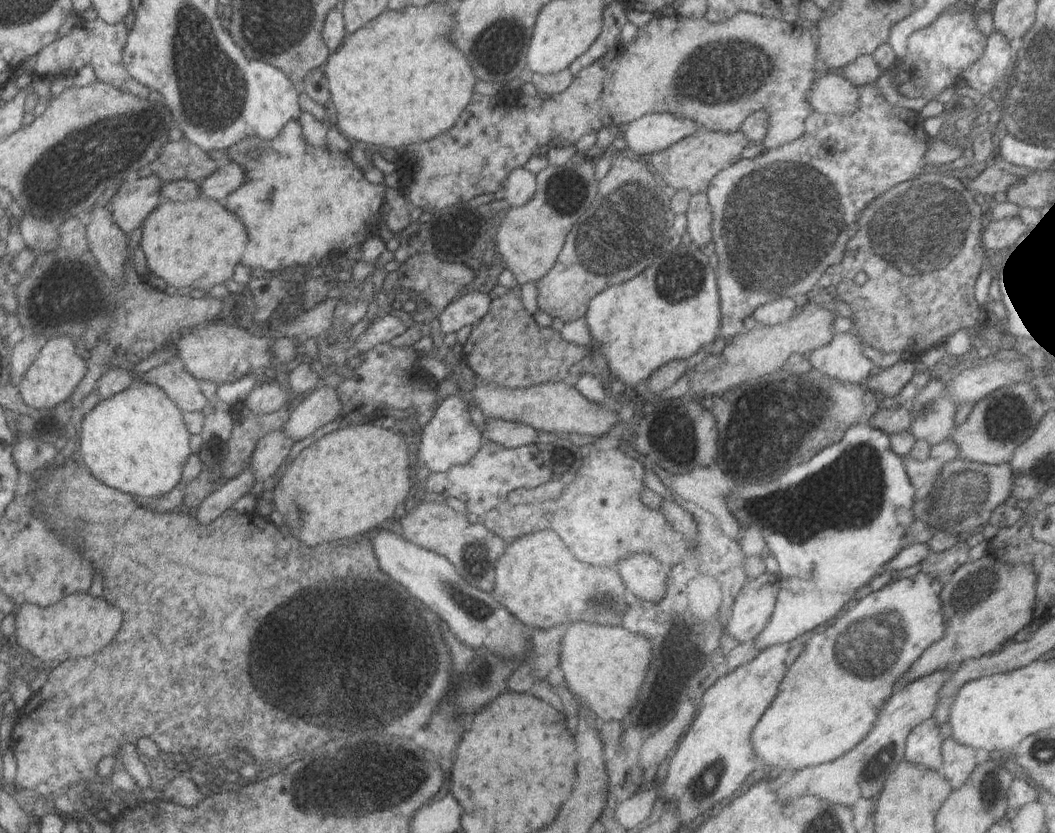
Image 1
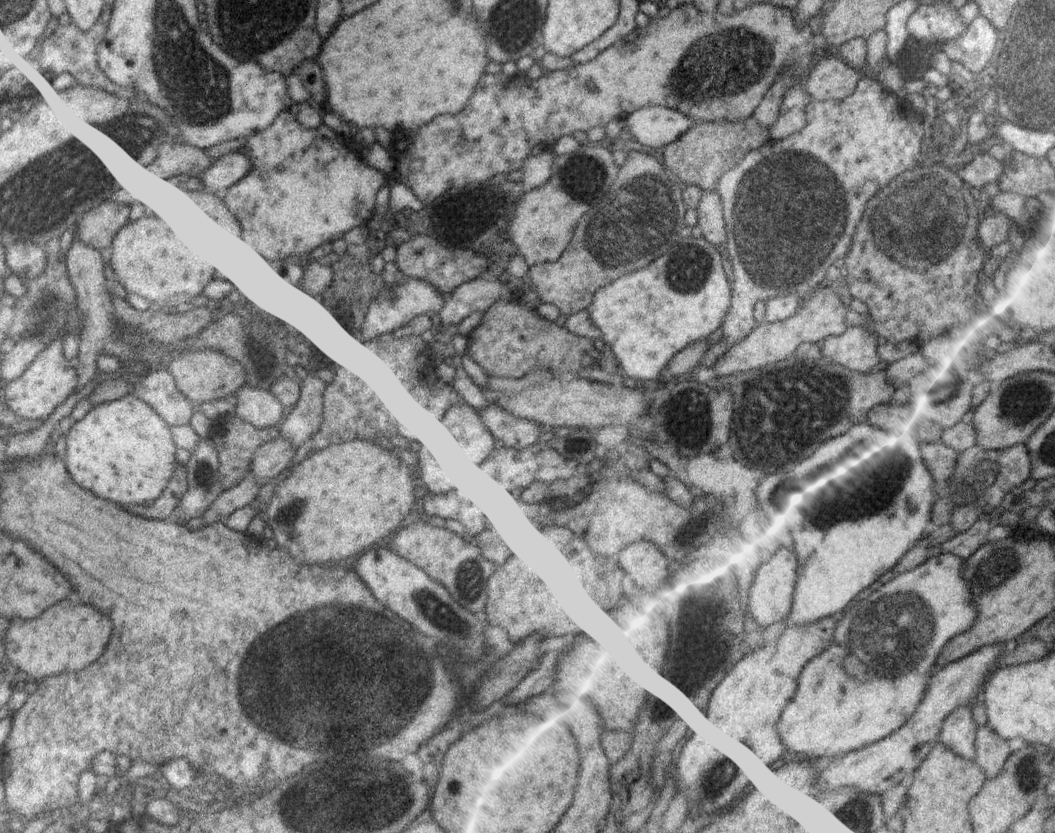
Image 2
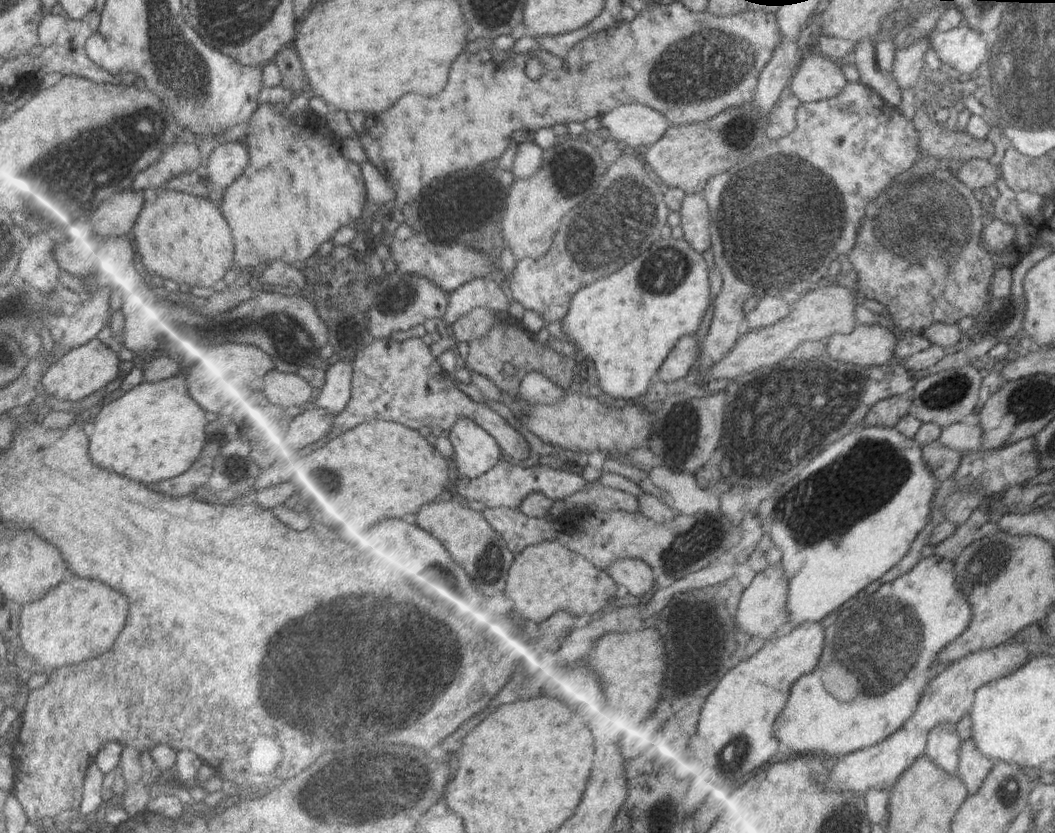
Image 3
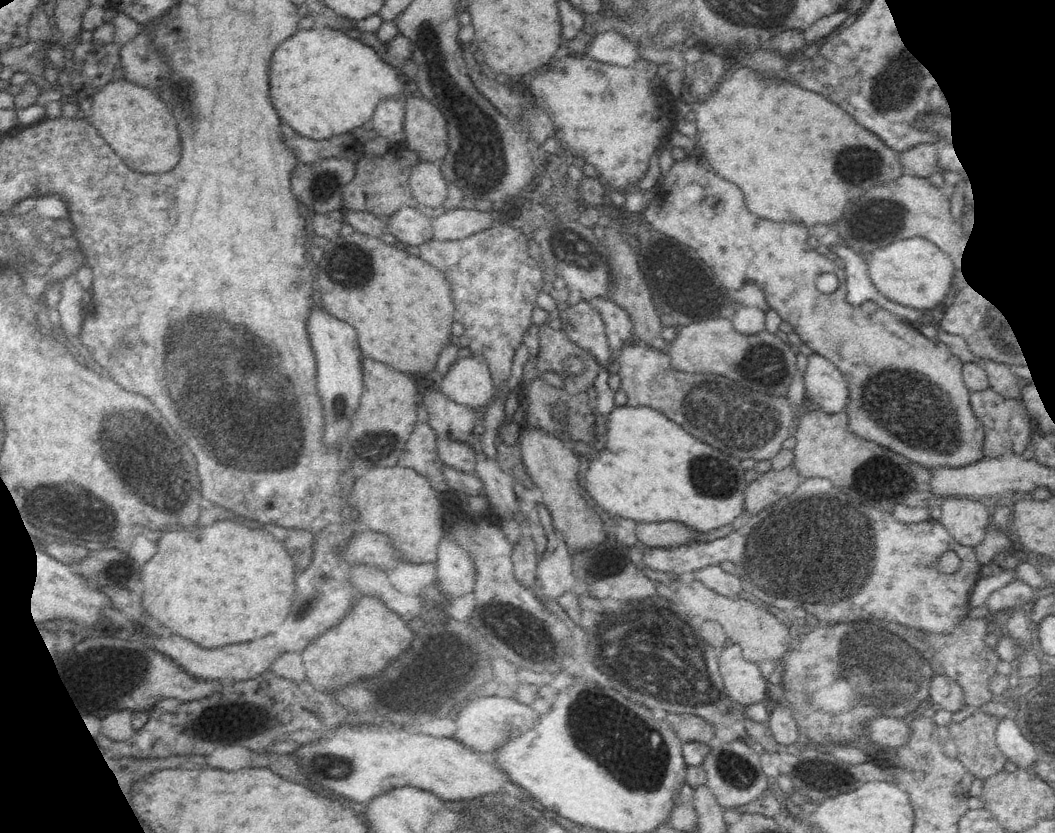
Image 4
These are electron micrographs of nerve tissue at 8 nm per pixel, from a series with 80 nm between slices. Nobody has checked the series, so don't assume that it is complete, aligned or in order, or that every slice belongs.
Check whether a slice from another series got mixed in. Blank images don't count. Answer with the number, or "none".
none

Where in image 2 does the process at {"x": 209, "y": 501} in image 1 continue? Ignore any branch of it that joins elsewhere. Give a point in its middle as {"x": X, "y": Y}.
{"x": 244, "y": 495}

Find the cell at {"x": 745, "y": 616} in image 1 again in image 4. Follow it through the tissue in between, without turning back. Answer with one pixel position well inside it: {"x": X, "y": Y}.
{"x": 485, "y": 725}

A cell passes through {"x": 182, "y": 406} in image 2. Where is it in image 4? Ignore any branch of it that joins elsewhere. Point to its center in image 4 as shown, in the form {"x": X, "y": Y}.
{"x": 388, "y": 120}

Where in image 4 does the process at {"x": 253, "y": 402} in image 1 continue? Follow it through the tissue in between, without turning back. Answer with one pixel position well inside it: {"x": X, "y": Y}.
{"x": 428, "y": 187}

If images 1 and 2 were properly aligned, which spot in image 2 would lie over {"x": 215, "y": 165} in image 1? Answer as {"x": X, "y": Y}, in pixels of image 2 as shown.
{"x": 205, "y": 160}

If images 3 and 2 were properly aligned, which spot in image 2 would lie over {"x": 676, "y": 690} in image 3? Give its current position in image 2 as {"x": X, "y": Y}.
{"x": 688, "y": 683}

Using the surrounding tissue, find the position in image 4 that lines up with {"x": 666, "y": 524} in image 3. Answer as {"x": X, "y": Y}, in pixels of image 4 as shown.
{"x": 516, "y": 586}

